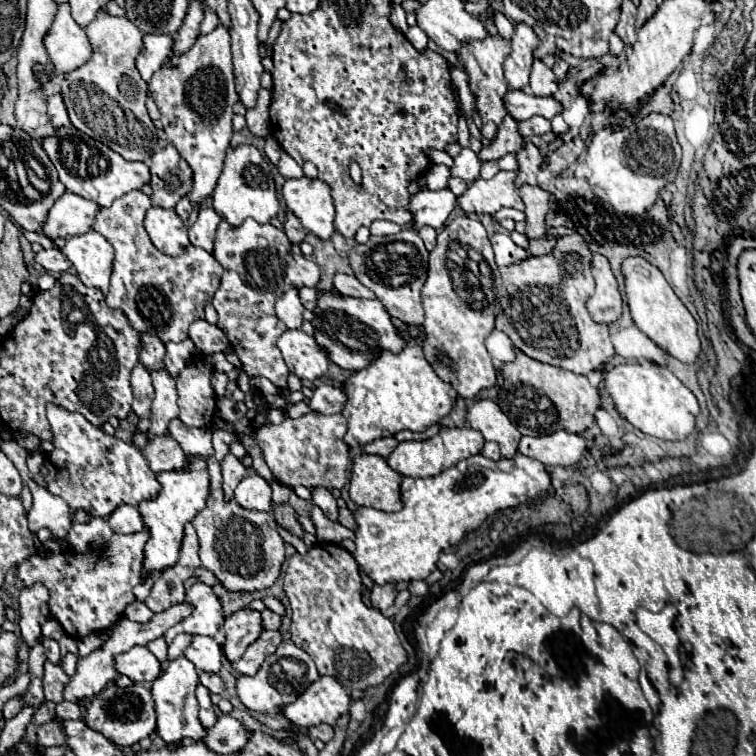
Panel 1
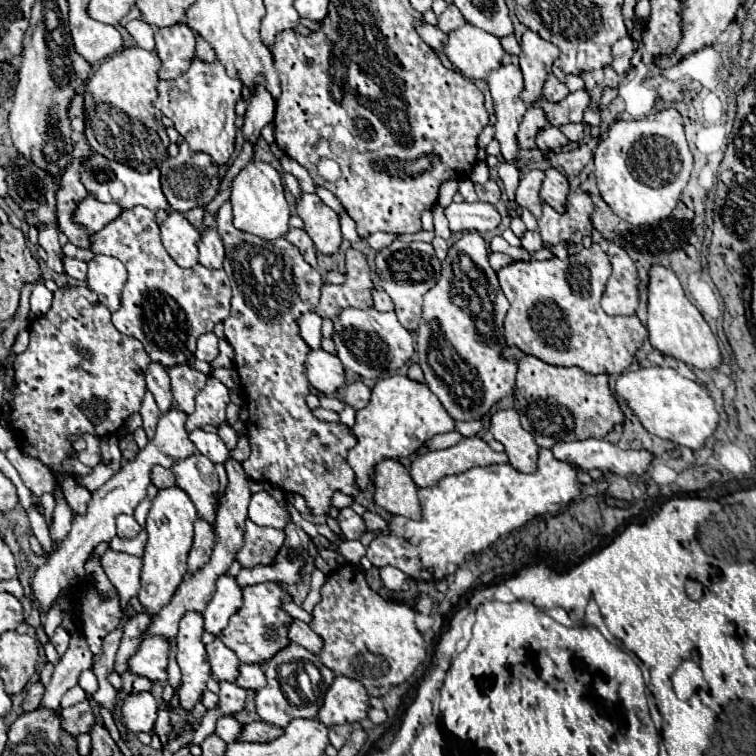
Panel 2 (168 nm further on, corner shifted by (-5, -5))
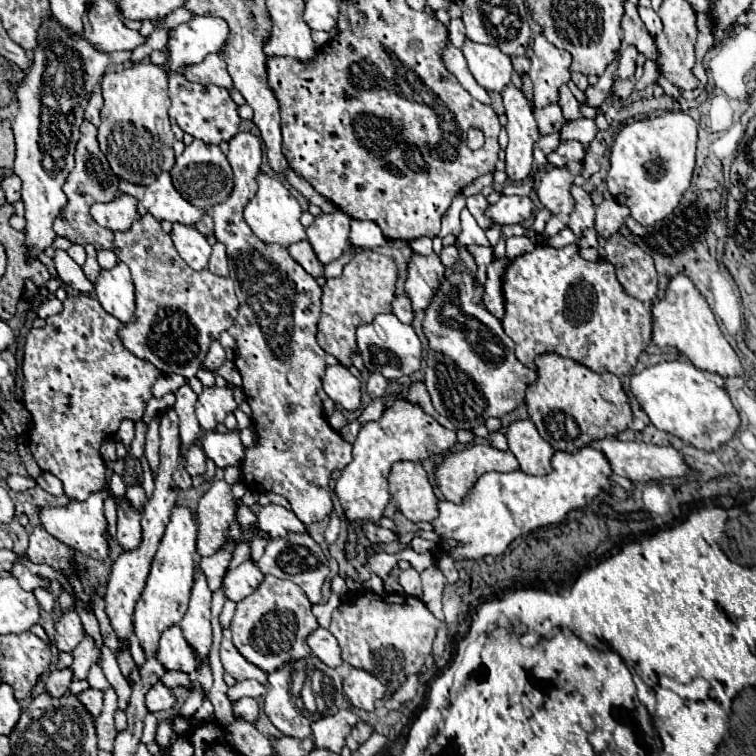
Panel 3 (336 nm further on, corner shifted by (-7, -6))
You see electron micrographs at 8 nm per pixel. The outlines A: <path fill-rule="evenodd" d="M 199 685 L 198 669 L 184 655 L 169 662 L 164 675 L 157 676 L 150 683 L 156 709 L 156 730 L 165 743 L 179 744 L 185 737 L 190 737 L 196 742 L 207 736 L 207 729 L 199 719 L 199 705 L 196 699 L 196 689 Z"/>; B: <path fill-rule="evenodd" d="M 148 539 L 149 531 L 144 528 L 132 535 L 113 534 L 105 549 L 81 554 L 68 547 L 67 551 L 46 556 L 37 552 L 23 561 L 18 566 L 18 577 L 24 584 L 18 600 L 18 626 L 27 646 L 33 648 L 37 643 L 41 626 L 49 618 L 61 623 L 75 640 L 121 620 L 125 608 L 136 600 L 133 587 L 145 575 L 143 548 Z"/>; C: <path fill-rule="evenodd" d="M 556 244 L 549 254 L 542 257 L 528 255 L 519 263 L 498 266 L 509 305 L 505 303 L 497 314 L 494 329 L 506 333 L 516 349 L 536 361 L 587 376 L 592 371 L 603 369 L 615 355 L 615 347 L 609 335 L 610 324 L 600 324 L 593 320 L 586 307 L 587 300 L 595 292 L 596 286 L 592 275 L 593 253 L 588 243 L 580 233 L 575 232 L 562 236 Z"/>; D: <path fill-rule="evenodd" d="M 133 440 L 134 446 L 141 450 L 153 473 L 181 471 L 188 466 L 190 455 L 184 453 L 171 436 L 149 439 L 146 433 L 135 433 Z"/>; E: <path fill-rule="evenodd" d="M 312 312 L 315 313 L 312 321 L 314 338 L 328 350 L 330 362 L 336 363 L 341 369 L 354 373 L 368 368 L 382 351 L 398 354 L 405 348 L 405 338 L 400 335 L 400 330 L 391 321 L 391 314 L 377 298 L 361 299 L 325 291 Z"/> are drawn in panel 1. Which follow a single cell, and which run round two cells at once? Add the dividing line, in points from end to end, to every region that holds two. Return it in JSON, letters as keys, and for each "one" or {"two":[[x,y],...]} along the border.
{"A":"one","B":{"two":[[24,586],[39,582],[47,590],[49,594],[47,608],[52,617]]},"C":"one","D":"one","E":"one"}

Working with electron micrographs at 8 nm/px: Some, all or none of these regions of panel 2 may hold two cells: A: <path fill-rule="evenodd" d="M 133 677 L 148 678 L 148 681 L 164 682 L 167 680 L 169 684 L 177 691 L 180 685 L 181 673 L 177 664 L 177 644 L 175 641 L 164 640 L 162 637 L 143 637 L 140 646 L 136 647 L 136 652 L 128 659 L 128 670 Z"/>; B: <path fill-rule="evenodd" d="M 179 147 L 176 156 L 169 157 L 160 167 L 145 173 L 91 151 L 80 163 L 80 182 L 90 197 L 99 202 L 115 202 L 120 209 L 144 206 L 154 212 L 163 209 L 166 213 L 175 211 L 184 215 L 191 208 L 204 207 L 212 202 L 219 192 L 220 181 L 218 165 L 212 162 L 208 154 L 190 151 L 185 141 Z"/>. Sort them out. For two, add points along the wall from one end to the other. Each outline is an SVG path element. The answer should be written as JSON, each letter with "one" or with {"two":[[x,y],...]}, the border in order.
{"A":{"two":[[170,642],[166,667],[167,679]]},"B":{"two":[[159,167],[161,192],[171,210]]}}

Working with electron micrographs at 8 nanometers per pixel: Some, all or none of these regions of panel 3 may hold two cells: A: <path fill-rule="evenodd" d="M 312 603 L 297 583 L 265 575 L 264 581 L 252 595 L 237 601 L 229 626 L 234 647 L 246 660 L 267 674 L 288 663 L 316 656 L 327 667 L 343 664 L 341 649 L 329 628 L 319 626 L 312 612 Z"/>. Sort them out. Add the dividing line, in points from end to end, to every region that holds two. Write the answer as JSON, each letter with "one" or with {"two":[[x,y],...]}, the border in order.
{"A":{"two":[[319,626],[306,638],[307,645],[312,654]]}}

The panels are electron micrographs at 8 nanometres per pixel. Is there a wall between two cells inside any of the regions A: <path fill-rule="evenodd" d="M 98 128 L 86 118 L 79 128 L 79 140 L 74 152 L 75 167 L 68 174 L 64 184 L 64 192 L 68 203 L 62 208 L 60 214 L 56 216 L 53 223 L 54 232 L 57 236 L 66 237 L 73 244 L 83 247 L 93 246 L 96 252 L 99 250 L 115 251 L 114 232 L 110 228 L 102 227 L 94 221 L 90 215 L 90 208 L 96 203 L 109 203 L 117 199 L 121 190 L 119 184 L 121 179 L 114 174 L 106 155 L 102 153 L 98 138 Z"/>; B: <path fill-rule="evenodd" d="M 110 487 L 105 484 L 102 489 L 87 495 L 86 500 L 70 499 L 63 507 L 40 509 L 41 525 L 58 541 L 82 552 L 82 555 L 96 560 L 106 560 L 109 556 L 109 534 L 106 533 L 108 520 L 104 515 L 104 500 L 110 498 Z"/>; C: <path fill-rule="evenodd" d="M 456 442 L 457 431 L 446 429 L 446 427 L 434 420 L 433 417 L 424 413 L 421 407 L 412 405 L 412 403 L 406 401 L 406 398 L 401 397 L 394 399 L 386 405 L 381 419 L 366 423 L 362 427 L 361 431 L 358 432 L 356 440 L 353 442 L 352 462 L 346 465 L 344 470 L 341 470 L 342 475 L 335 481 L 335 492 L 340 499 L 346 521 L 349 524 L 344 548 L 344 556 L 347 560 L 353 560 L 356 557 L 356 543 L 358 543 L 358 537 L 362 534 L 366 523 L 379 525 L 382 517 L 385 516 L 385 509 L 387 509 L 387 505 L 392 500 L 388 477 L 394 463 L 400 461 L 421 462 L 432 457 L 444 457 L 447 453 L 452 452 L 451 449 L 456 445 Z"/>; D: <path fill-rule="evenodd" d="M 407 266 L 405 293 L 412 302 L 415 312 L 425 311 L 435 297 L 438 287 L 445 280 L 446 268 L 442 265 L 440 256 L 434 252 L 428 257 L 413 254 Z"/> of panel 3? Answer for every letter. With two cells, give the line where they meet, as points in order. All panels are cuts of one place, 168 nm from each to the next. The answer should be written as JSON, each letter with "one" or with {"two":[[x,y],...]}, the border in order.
{"A":"one","B":"one","C":"one","D":"one"}

